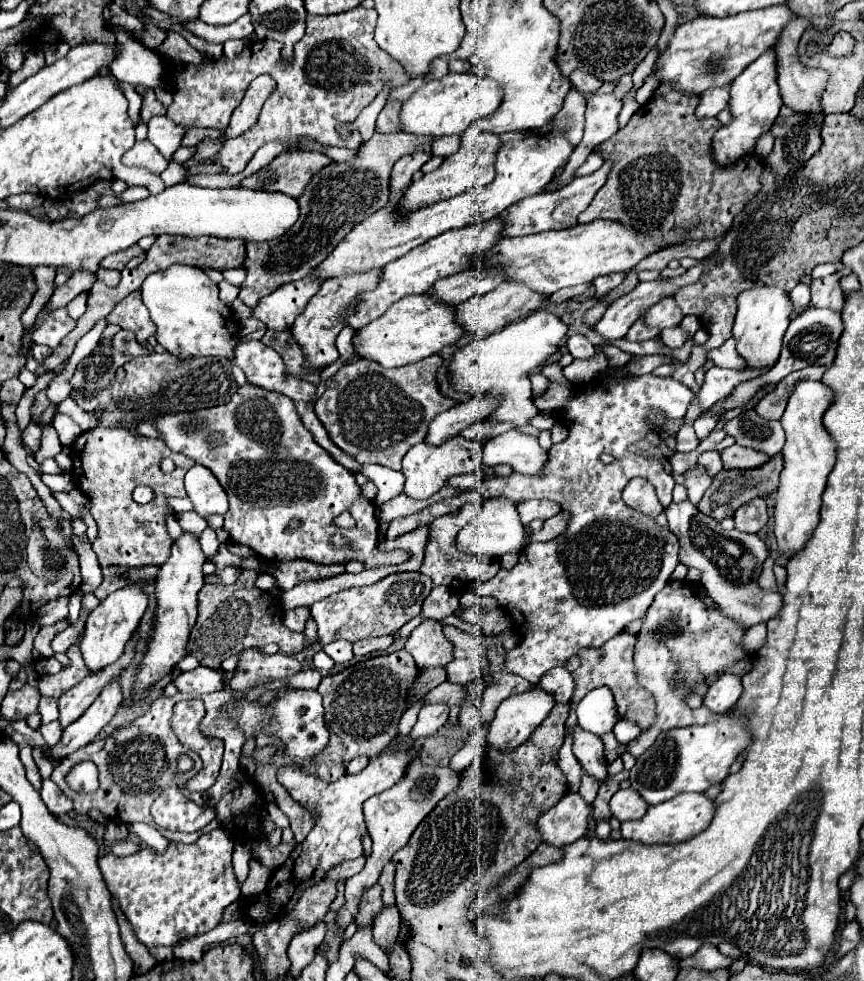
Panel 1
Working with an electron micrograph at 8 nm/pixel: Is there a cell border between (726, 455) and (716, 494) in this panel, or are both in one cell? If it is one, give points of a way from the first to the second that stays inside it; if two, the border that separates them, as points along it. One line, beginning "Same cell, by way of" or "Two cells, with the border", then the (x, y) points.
Two cells, with the border (724, 469), (749, 470), (752, 468), (757, 468), (762, 466), (762, 464), (768, 463), (768, 460), (770, 460), (771, 457)

